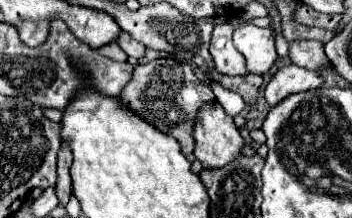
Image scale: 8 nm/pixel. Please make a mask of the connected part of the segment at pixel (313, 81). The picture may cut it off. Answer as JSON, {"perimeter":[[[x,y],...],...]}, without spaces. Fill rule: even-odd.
{"perimeter":[[[284,65],[266,85],[264,97],[270,107],[280,103],[284,97],[292,93],[302,93],[310,89],[318,89],[324,85],[324,77],[320,71],[310,71],[298,65]]]}

